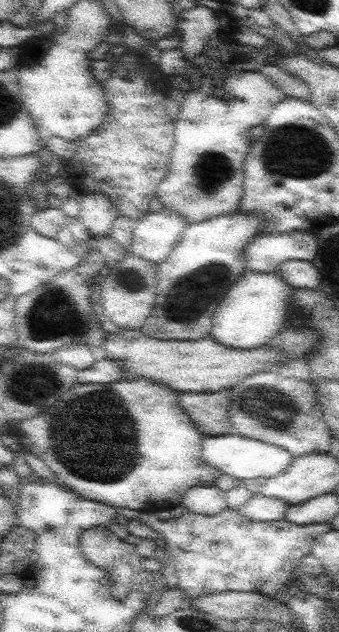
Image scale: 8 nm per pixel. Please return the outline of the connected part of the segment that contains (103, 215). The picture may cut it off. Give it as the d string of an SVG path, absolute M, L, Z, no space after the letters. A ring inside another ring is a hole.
M93 193L93 195L83 195L79 203L81 203L81 211L77 217L83 221L91 239L111 235L113 221L119 215L115 205L109 201L109 197L103 193Z

